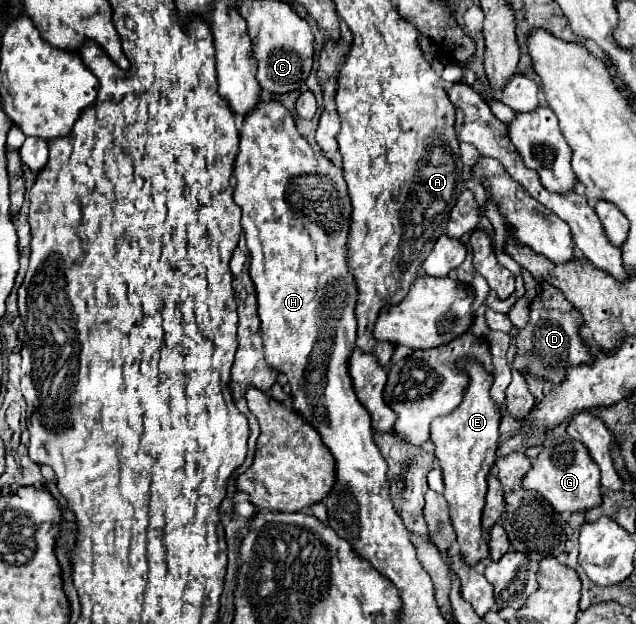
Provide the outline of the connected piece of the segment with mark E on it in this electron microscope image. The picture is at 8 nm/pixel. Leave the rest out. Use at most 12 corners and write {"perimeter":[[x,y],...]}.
{"perimeter":[[466,361],[470,385],[432,443],[460,555],[490,555],[482,537],[486,475],[502,415],[492,375]]}

